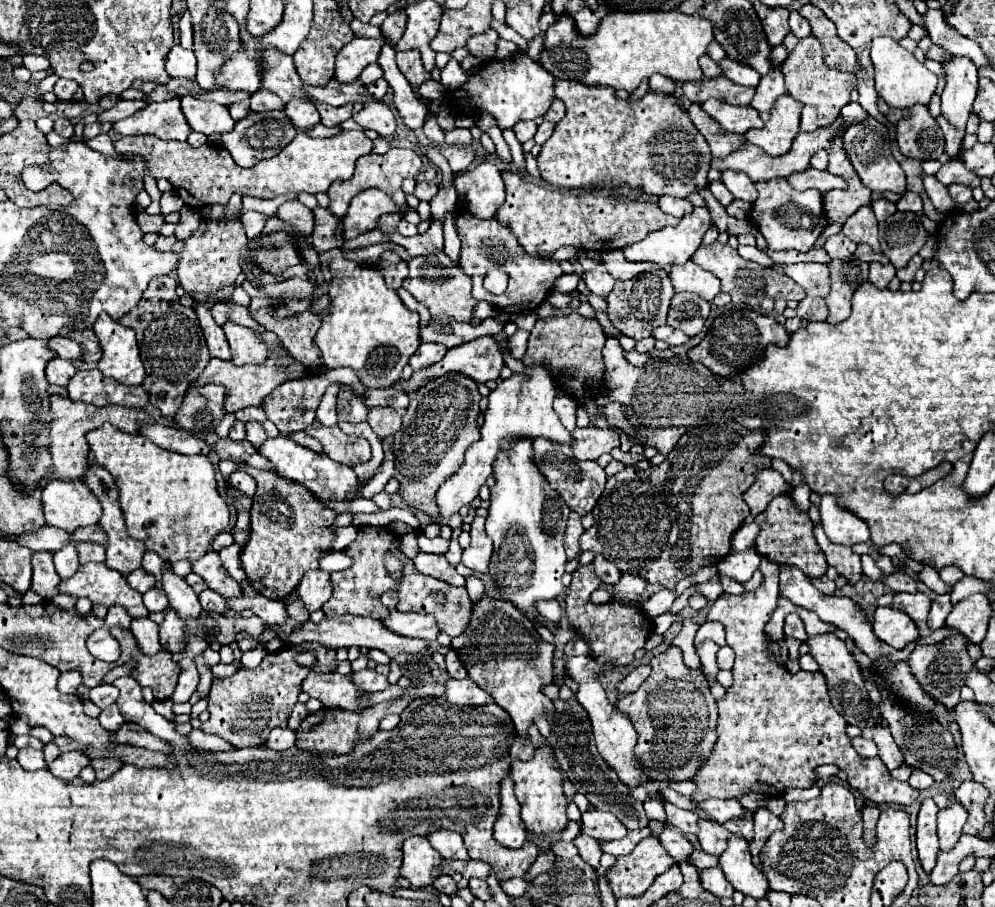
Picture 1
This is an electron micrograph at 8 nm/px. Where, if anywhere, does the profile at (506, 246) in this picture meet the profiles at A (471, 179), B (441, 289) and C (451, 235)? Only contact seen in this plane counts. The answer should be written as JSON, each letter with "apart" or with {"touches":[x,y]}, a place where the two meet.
{"A":{"touches":[477,216]},"B":{"touches":[471,282]},"C":{"touches":[458,237]}}

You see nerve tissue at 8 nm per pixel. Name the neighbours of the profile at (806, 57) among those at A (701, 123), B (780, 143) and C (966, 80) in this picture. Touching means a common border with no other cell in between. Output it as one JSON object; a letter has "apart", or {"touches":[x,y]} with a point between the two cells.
{"A":"apart","B":{"touches":[801,110]},"C":"apart"}

